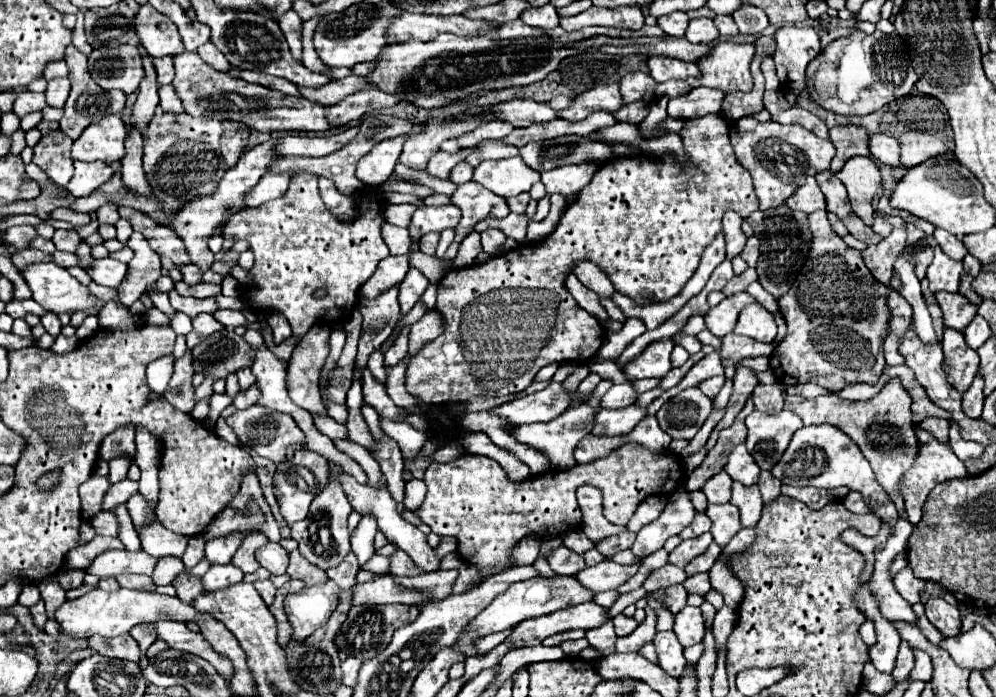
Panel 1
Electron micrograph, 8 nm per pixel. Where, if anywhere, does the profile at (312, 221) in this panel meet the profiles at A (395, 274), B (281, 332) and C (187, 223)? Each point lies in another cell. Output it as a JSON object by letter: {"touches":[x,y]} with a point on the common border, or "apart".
{"A":{"touches":[371,275]},"B":{"touches":[285,318]},"C":{"touches":[233,215]}}

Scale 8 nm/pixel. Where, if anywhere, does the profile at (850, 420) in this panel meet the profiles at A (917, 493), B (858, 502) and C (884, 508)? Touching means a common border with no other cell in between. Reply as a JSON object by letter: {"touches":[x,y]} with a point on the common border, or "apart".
{"A":{"touches":[909,469]},"B":"apart","C":{"touches":[864,457]}}

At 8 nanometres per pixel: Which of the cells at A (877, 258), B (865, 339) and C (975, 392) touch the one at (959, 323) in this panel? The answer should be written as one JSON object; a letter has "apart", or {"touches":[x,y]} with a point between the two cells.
{"A":"apart","B":"apart","C":"apart"}

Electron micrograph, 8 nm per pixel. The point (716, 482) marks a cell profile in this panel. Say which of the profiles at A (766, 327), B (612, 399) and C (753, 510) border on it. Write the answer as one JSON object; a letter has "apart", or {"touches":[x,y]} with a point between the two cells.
{"A":"apart","B":"apart","C":{"touches":[730,491]}}

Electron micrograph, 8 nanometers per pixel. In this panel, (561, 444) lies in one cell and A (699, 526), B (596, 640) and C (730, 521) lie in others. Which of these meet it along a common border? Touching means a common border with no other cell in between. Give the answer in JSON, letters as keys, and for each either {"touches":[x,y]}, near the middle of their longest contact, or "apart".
{"A":"apart","B":"apart","C":"apart"}

